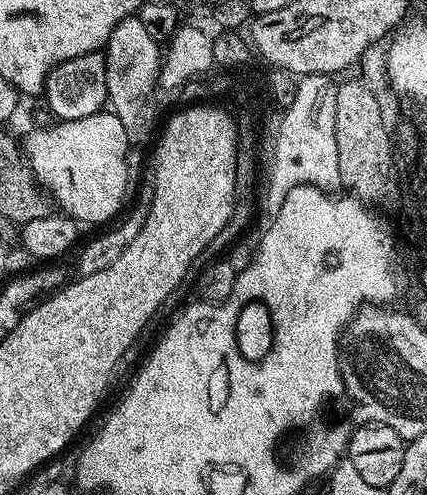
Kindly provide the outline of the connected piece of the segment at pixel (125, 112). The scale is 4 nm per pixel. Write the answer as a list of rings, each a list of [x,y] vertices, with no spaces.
[[[131,17],[122,21],[111,33],[110,42],[106,44],[104,54],[107,61],[109,110],[116,117],[120,117],[128,131],[137,133],[137,131],[144,130],[146,127],[146,98],[159,86],[159,75],[163,71],[164,51],[159,40],[154,39],[152,33],[148,33],[148,29],[144,29],[144,21],[140,17]]]

